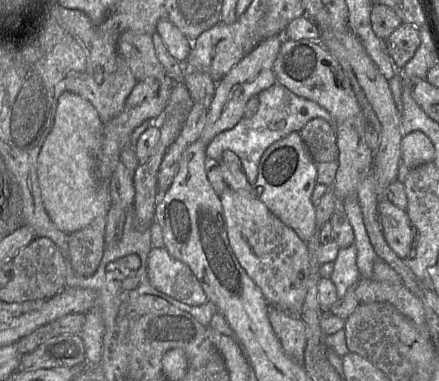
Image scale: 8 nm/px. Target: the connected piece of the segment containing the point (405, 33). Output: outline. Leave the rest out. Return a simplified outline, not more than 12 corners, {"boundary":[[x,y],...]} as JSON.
{"boundary":[[402,23],[385,39],[397,68],[413,58],[419,28]]}

